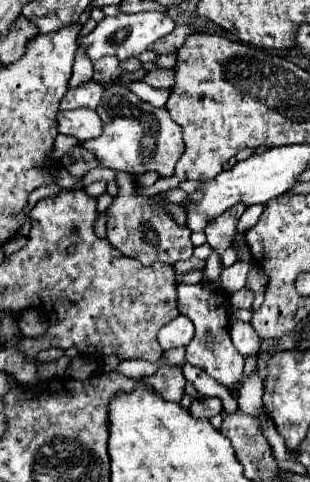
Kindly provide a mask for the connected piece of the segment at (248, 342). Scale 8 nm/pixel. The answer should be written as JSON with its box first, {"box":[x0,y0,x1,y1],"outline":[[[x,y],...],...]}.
{"box":[231,323,261,357],"outline":[[[233,323],[231,329],[231,339],[233,345],[237,347],[237,351],[243,357],[259,357],[261,355],[261,337],[257,335],[257,331],[251,327],[251,323]]]}

